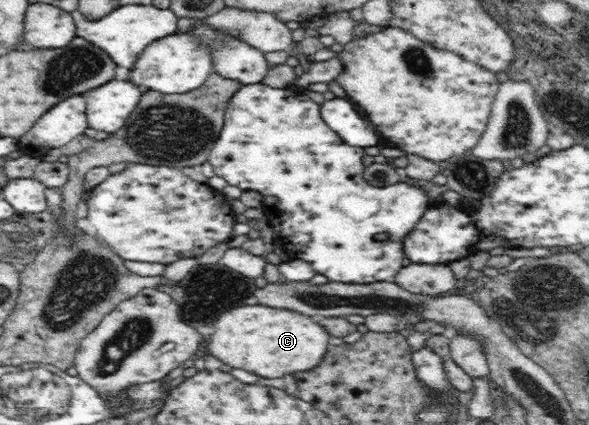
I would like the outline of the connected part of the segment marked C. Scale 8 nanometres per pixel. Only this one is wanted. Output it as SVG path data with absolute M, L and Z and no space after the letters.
M242 306L224 312L214 322L214 334L208 340L208 352L232 368L242 368L260 376L278 378L288 372L313 369L321 364L330 347L329 332L304 314L268 306Z

